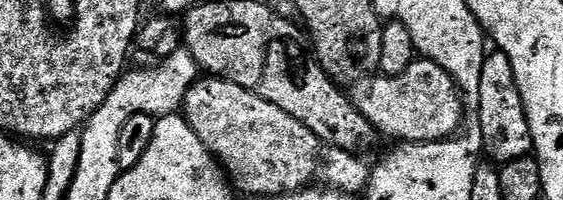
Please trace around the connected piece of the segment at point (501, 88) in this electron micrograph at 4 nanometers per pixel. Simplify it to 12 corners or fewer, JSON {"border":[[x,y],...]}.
{"border":[[509,57],[483,60],[477,125],[504,165],[535,142]]}

